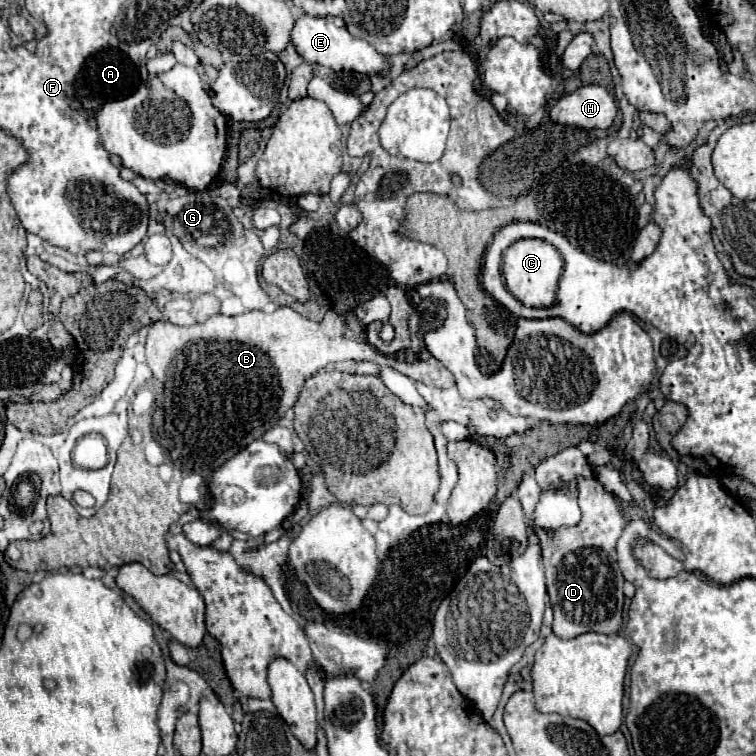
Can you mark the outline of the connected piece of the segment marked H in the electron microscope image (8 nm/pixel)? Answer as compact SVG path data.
M579 87L575 93L561 97L551 109L553 121L579 129L607 129L615 115L615 99L603 87Z

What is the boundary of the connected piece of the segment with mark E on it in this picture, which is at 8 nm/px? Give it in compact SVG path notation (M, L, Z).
M301 15L295 19L295 27L291 31L291 45L307 63L319 63L323 67L331 67L333 71L357 71L357 73L385 73L389 69L387 57L379 55L365 39L353 37L345 27L337 27L327 17L311 17Z

